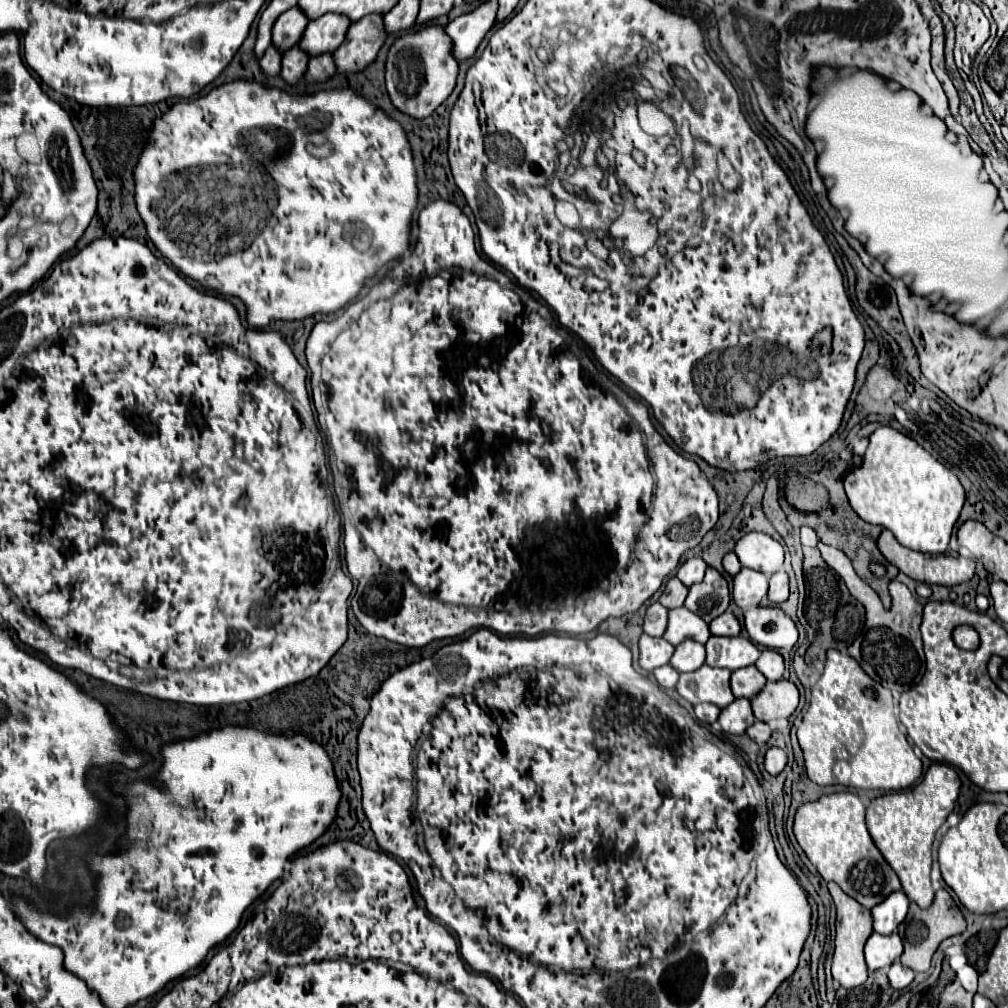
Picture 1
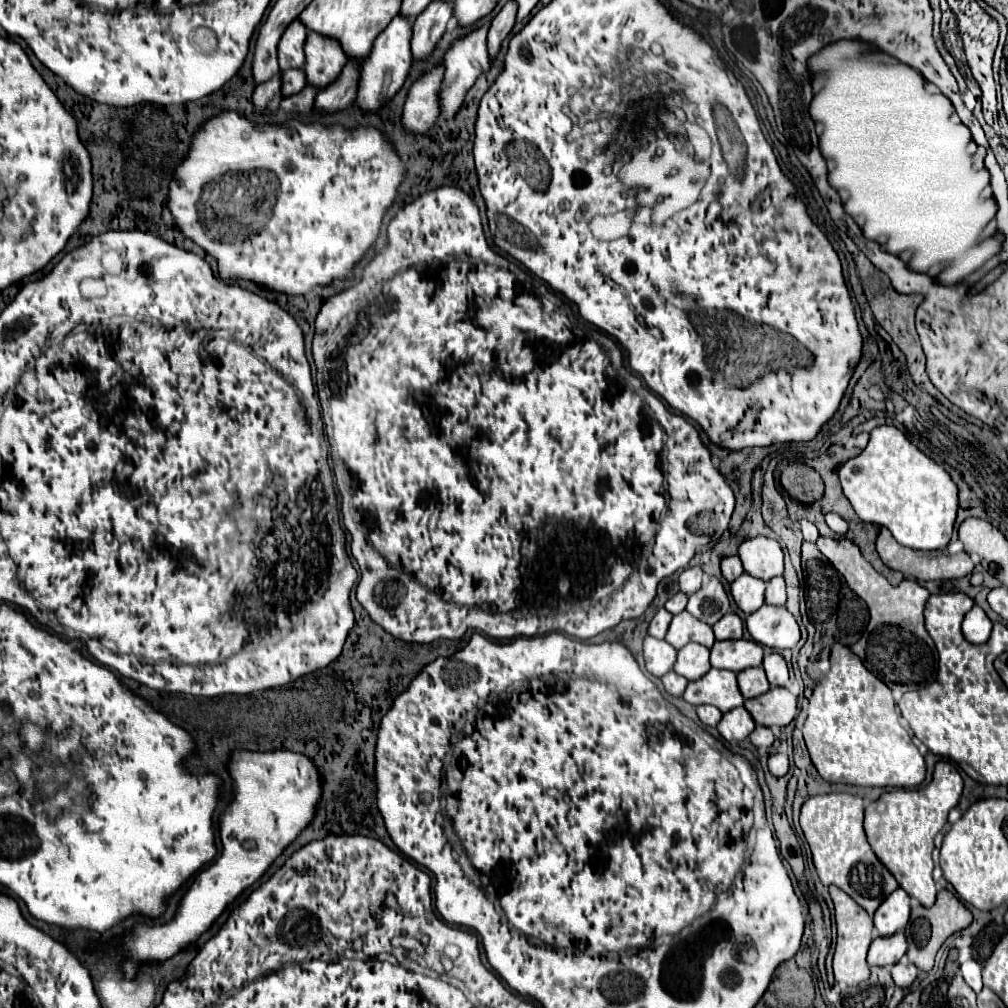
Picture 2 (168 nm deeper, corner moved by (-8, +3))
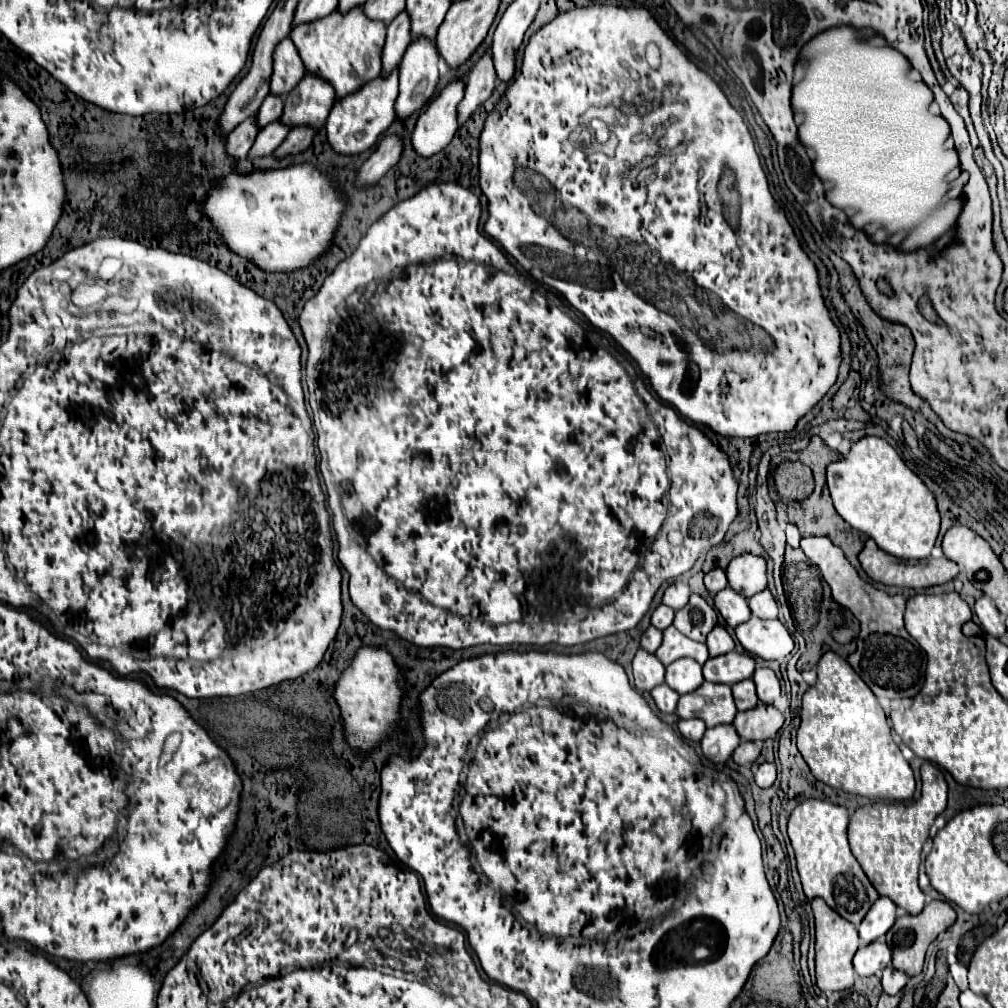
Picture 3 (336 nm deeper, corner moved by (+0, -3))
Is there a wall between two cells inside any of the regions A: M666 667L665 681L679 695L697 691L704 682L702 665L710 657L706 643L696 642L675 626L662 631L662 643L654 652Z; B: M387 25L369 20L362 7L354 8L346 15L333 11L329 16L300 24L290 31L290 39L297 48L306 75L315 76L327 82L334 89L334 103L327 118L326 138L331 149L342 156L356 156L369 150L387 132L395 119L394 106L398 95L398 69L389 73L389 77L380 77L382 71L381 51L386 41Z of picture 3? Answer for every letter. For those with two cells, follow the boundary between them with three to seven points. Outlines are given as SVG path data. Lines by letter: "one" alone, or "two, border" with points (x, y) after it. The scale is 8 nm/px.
A: two, border (701, 665), (691, 657), (681, 657), (665, 666)
B: two, border (379, 77), (375, 77), (356, 91), (334, 101)

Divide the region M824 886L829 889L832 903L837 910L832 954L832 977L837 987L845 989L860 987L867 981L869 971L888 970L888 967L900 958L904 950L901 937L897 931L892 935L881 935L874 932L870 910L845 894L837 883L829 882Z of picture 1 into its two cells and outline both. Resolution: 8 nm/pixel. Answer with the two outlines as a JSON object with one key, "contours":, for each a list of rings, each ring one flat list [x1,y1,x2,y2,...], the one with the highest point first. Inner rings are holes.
{"contours":[[[829,882,824,886,829,889,832,903,837,910,832,954,832,977,837,987,845,989,860,987,867,981,869,972,864,956,864,946,871,933,874,932,871,911,845,894,837,883]],[[872,932,864,946,864,956,869,971,888,970,903,954,903,944,900,935,881,935]]]}

